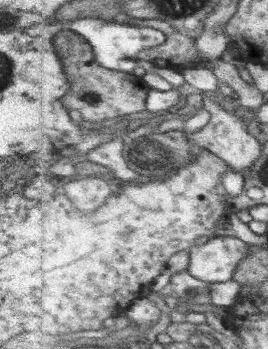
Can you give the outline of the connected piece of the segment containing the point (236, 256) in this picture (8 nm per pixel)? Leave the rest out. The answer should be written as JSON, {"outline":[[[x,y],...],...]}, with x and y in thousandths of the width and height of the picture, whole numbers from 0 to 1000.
{"outline":[[[869,676],[784,682],[709,716],[716,791],[761,808],[851,808],[933,734],[933,699]]]}

